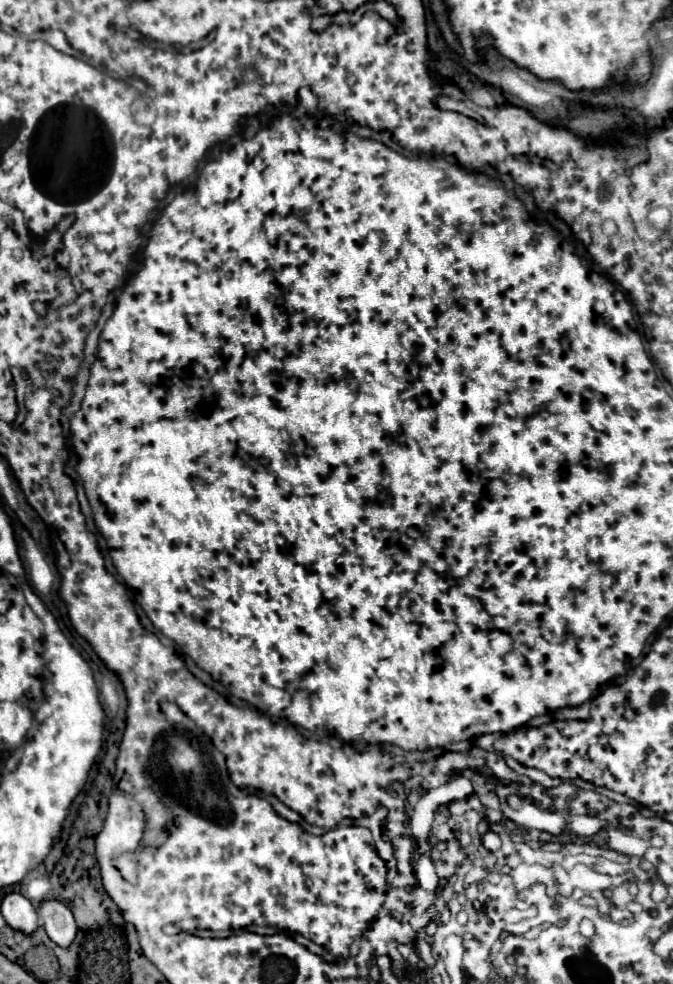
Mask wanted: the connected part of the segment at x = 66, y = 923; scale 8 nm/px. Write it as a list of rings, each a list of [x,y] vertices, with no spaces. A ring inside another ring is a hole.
[[[46,900],[38,908],[42,926],[46,928],[50,940],[60,948],[68,948],[76,938],[76,922],[72,912],[58,900]]]

